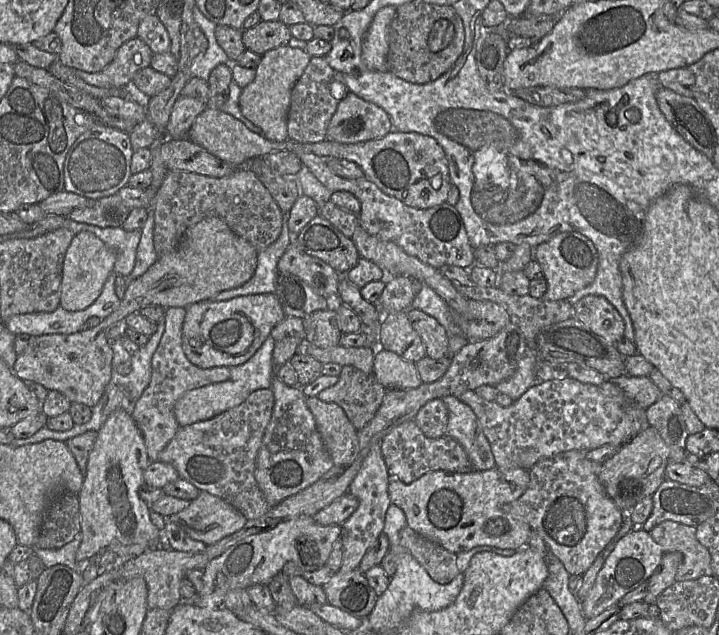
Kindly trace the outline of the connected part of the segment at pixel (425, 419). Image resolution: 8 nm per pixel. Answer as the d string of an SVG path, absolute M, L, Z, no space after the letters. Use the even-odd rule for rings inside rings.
M435 398L420 408L415 423L428 438L439 438L446 434L448 409L441 398Z

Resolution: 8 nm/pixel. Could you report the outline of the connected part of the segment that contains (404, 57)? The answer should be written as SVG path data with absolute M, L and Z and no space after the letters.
M409 2L397 7L391 22L387 68L404 81L429 83L440 78L454 65L463 48L463 23L451 5Z

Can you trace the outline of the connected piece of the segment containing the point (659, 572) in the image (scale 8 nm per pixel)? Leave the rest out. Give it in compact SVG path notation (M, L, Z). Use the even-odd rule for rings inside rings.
M664 553L659 566L647 580L648 589L643 602L650 605L655 604L657 597L676 581L675 576L682 562L682 553Z

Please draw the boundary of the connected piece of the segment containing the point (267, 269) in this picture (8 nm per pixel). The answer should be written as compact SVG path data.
M283 214L283 226L279 238L257 253L257 267L253 277L244 285L224 290L212 298L225 301L239 296L274 293L279 275L278 262L292 243L292 234L287 225L289 214Z

